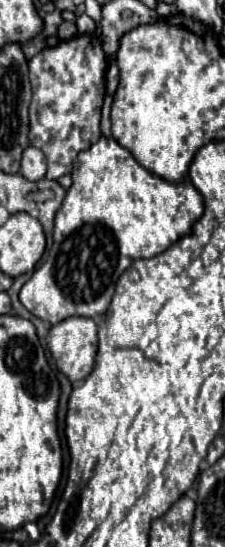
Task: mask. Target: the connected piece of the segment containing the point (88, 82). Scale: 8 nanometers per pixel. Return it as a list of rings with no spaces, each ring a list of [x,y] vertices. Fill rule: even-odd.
[[[79,35],[47,47],[29,61],[33,99],[29,107],[29,141],[47,157],[47,179],[59,179],[73,171],[79,151],[87,150],[101,137],[99,121],[105,99],[107,61],[97,35]]]

